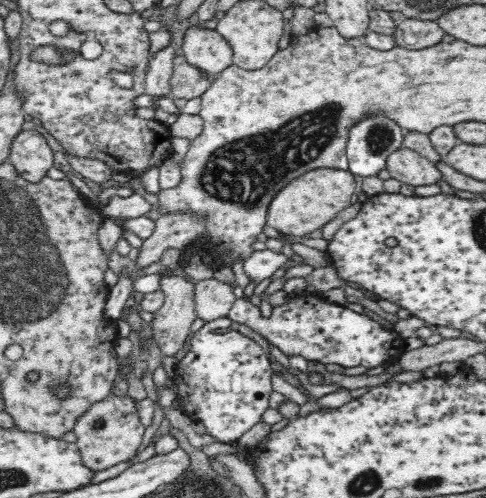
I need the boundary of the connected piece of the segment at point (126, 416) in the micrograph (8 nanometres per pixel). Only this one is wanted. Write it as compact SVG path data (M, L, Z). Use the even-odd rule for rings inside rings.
M112 393L102 400L92 402L74 422L74 434L77 447L80 449L82 463L92 471L103 471L137 454L142 444L144 425L138 417L136 400L129 395L116 396Z

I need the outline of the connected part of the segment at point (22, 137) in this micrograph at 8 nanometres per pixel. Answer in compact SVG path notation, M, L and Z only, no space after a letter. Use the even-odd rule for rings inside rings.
M36 129L22 131L11 144L8 162L20 178L36 184L52 168L53 152L44 135Z

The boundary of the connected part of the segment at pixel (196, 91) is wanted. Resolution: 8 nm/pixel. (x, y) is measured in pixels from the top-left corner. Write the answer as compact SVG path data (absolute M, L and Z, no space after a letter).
M184 56L173 60L173 74L170 82L171 94L188 101L198 100L210 88L214 76L190 64Z

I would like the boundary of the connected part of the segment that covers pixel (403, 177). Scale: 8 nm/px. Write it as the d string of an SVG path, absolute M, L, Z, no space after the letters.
M400 146L392 154L386 156L386 166L390 176L415 187L434 184L442 178L436 165L431 160L418 154L416 150Z

